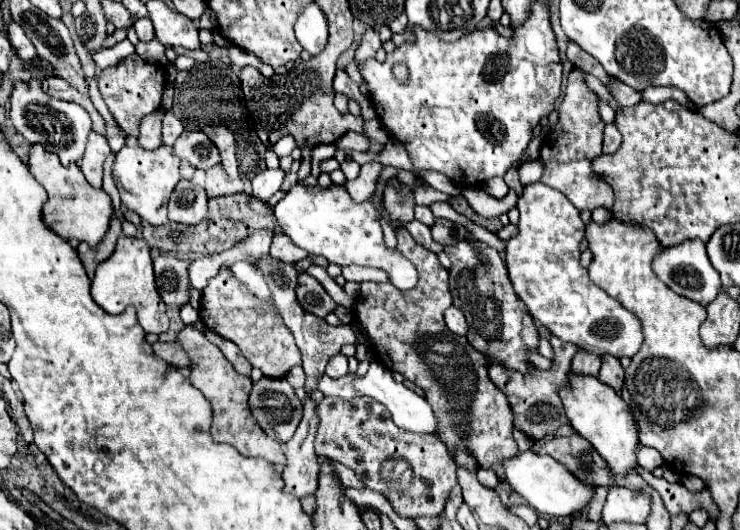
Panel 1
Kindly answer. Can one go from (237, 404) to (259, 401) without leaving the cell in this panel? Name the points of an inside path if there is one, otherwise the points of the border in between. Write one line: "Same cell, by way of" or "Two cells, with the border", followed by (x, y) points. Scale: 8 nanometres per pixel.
Two cells, with the border (252, 383), (248, 403), (257, 424), (259, 424), (268, 437), (274, 438), (283, 444)

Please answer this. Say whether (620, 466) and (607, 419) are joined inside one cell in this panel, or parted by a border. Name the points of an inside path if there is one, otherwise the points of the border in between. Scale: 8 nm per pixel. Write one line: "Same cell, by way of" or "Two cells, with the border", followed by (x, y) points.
Same cell, by way of (616, 443)

